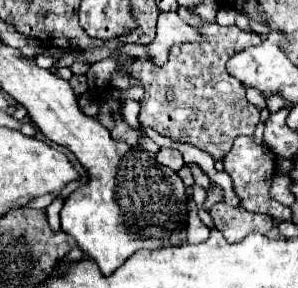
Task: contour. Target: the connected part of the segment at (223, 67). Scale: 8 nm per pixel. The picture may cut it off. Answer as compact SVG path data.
M203 22L199 32L205 34L207 40L197 42L197 44L175 44L175 46L171 46L167 64L155 66L151 60L139 58L135 68L131 68L131 72L135 72L135 76L139 76L139 80L147 88L147 92L141 100L139 124L149 126L163 136L171 136L177 142L189 142L201 150L207 150L213 154L215 160L219 160L231 150L231 144L238 136L252 136L259 120L261 120L259 108L253 106L251 102L247 102L247 98L245 98L245 86L235 76L227 74L229 58L235 56L237 52L241 52L243 48L259 44L261 38L255 32L245 32L237 26L219 26L219 24L209 24L209 22Z

